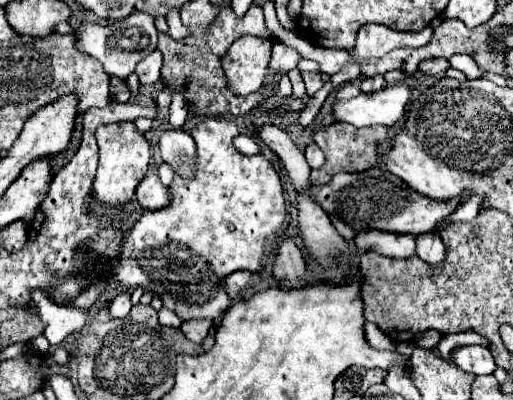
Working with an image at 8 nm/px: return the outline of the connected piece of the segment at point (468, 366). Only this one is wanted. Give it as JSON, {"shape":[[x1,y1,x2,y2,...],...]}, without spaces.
{"shape":[[461,346,461,348,455,348,451,352,455,356,455,364,469,372,469,374,475,374,475,376,481,376,481,374,493,374,495,372,495,362,493,362,493,354,489,348,485,346]]}

